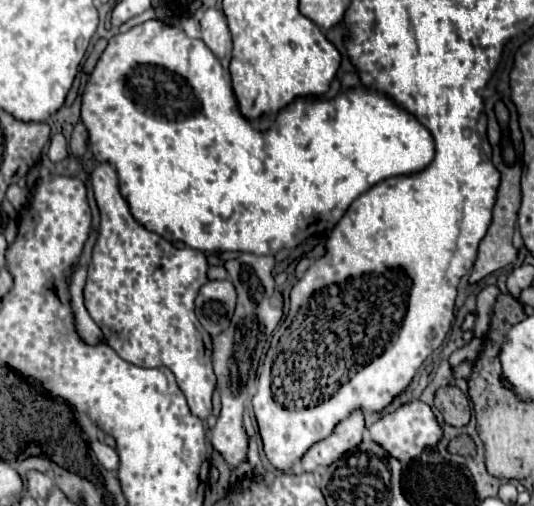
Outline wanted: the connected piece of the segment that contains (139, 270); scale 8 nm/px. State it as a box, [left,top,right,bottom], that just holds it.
[83,164,215,420]

